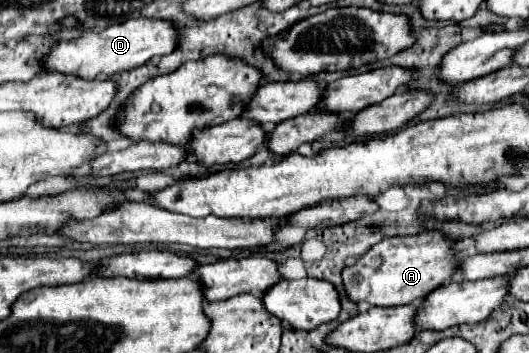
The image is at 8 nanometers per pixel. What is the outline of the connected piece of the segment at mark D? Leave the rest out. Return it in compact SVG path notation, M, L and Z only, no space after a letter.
M127 19L123 23L109 25L99 33L81 33L73 39L59 41L59 45L45 55L43 63L49 71L73 73L85 79L95 77L111 77L121 71L131 71L135 67L145 65L147 61L159 59L161 55L169 55L173 47L177 47L177 27L173 23L165 23L163 19Z

